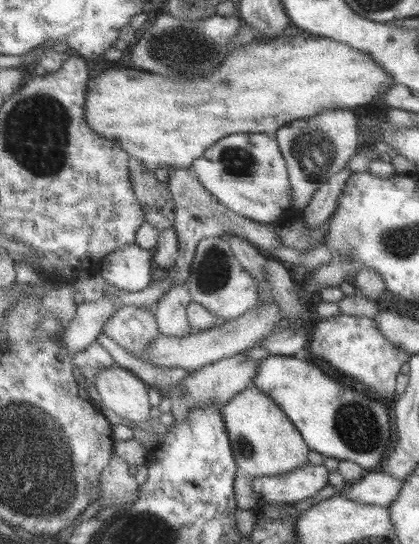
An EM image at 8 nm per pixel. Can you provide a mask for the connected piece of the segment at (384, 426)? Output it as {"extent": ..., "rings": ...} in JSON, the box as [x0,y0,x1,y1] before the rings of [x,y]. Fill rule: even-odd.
{"extent":[252,354,390,471],"rings":[[[306,354],[304,355],[295,355],[295,356],[284,356],[284,355],[269,355],[264,359],[259,360],[257,365],[257,370],[255,376],[253,377],[252,385],[256,386],[260,391],[263,391],[268,397],[271,397],[279,406],[284,413],[288,416],[288,419],[292,420],[292,423],[296,426],[296,429],[302,434],[304,441],[308,444],[309,449],[312,451],[317,451],[323,456],[335,457],[336,459],[348,460],[354,463],[357,463],[359,466],[362,466],[367,471],[377,471],[381,465],[382,460],[384,460],[385,453],[388,449],[390,443],[390,426],[389,426],[389,417],[388,412],[384,409],[384,404],[378,402],[378,399],[370,398],[367,391],[358,386],[344,386],[342,382],[338,382],[332,376],[328,376],[324,371],[311,362],[311,358]]]}

